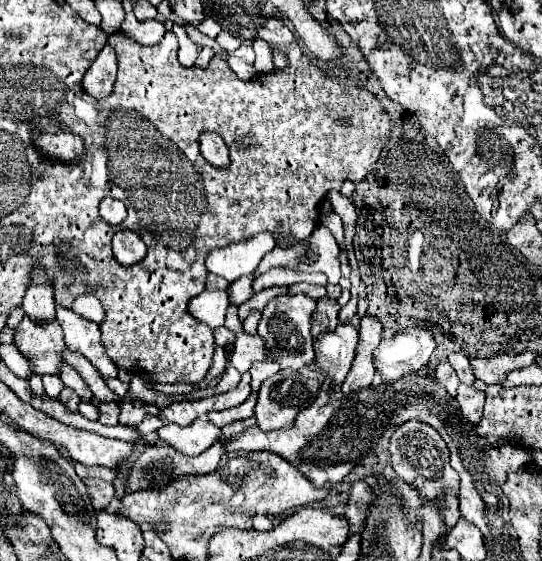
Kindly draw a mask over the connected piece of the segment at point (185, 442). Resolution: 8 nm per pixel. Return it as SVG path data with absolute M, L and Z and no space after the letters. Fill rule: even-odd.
M197 418L191 426L165 424L163 428L159 428L161 442L173 446L175 450L183 452L185 456L199 456L221 436L223 436L221 428L211 424L207 418Z

